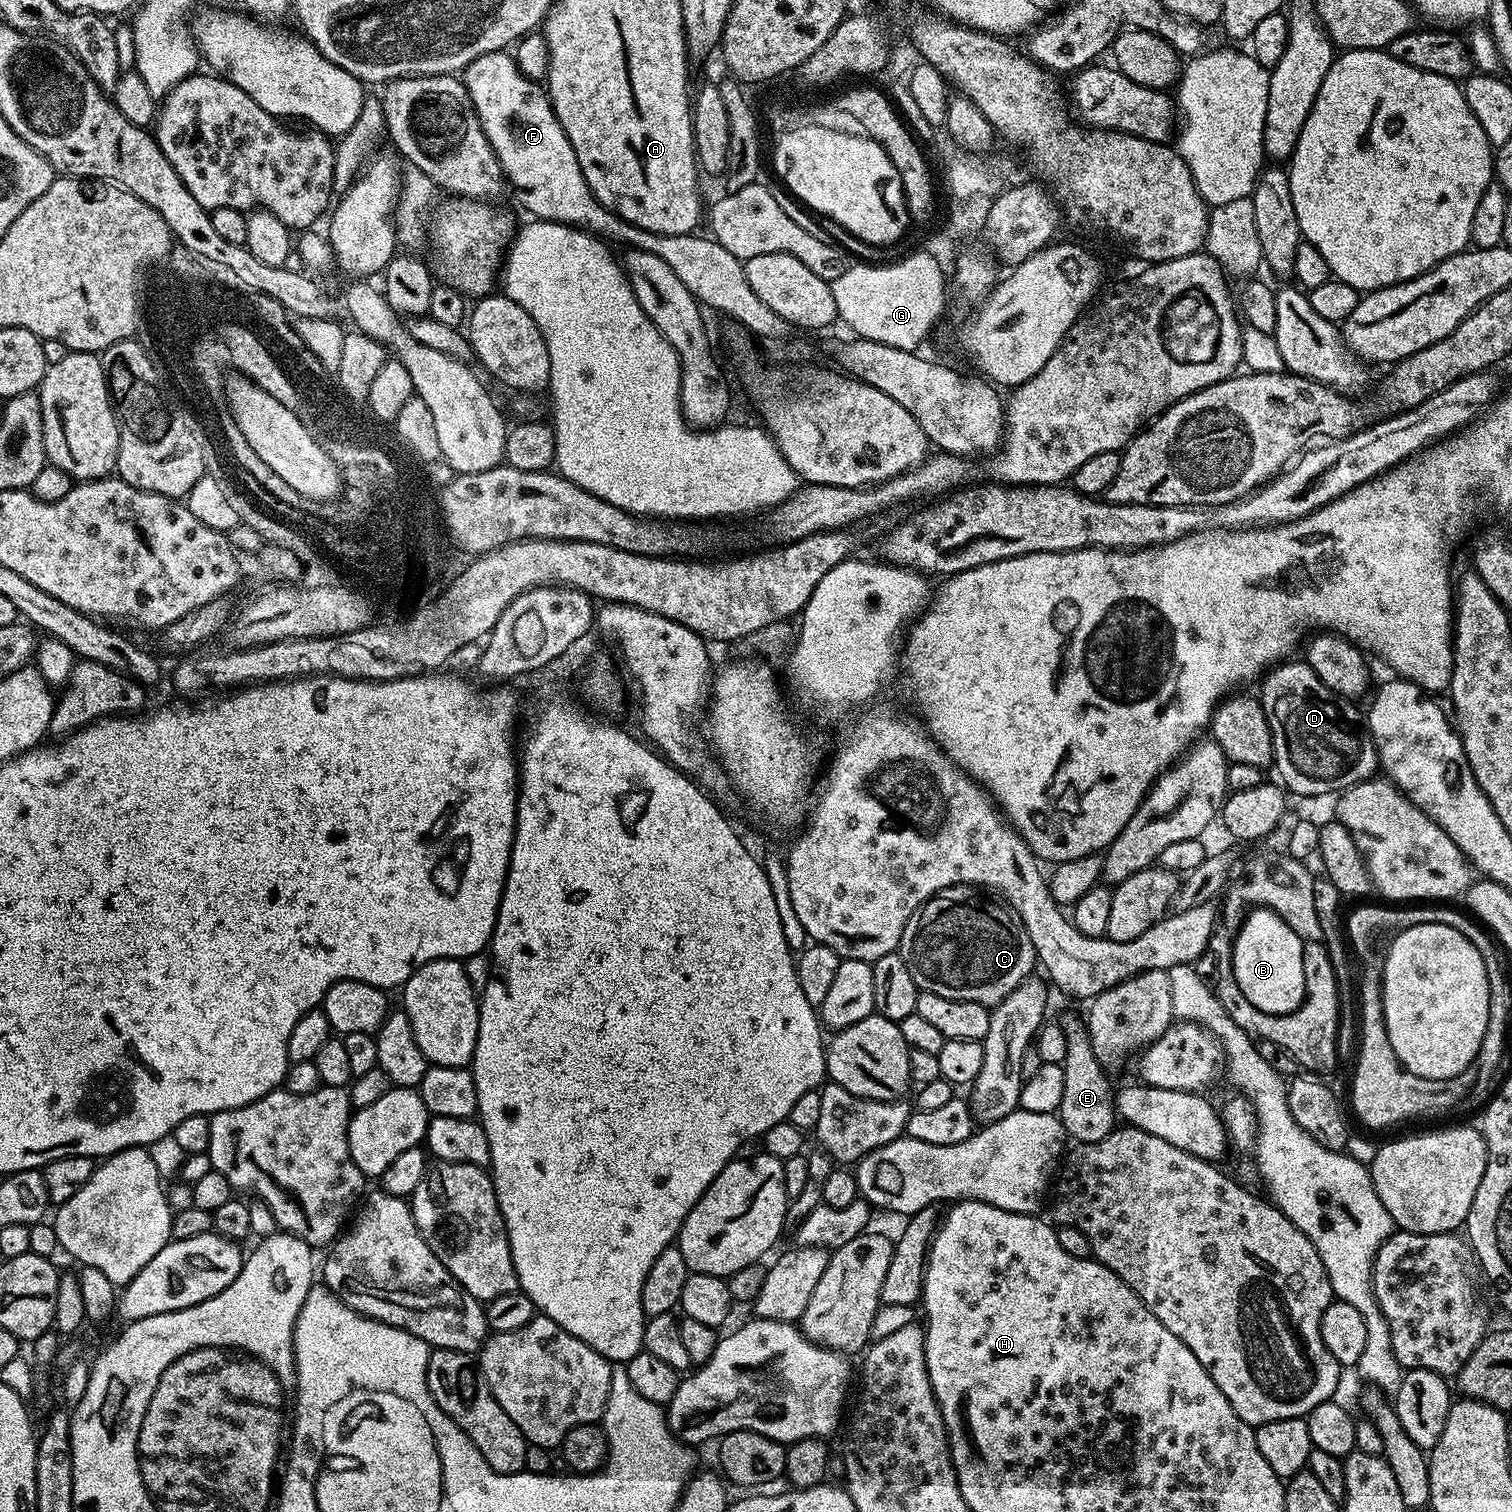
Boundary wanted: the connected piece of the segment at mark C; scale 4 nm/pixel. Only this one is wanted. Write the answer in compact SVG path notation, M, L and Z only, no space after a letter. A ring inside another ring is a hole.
M957 886L955 888L945 888L938 896L931 896L906 922L898 951L901 958L906 962L906 966L914 977L914 982L920 991L929 992L930 994L942 994L942 998L954 998L955 1000L965 1000L966 1002L978 1002L979 1004L995 1006L1005 1000L1023 980L1029 979L1033 975L1032 967L1035 969L1038 964L1036 951L1030 942L1030 934L1026 934L1024 923L1003 899L975 900L974 897L967 896L964 892L967 891L963 887Z

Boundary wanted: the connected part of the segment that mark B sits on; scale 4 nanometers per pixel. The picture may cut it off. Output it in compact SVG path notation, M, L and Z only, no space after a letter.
M1253 907L1243 918L1232 944L1233 976L1238 989L1266 1014L1281 1016L1298 1010L1306 990L1303 948L1306 941L1269 908Z

